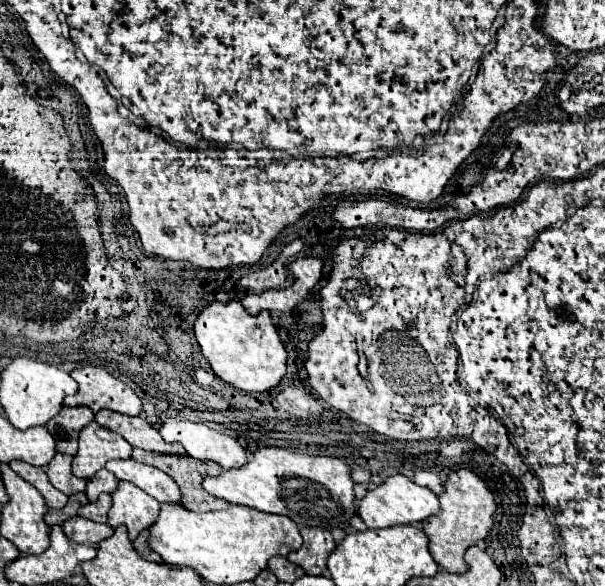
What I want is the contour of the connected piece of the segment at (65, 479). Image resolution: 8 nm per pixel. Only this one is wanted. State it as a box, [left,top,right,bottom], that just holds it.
[45,454,87,496]

